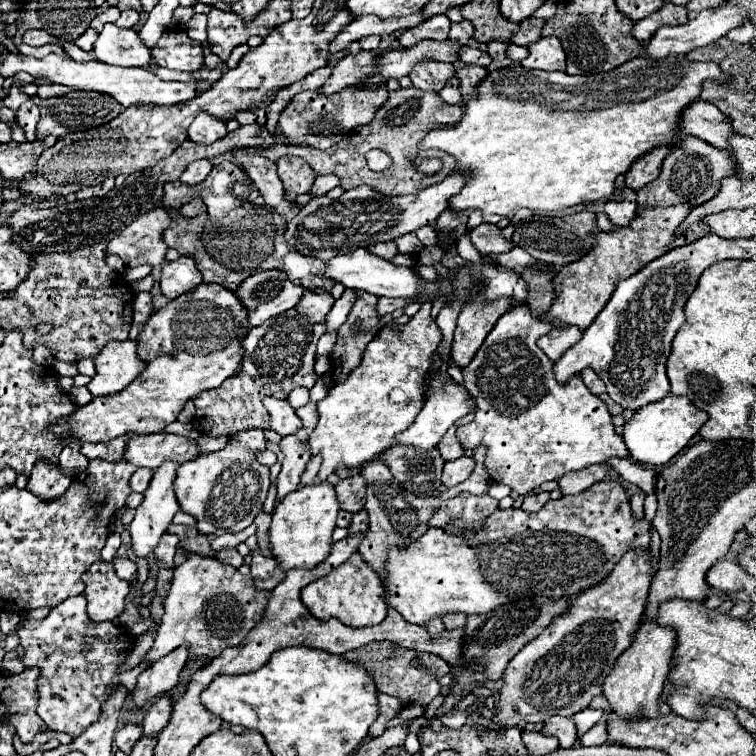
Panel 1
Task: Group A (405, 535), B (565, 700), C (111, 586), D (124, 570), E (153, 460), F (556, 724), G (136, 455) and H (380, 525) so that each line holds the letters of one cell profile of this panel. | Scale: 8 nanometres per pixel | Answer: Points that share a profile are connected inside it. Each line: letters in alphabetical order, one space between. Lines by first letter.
A H
B
C
D
E G
F

